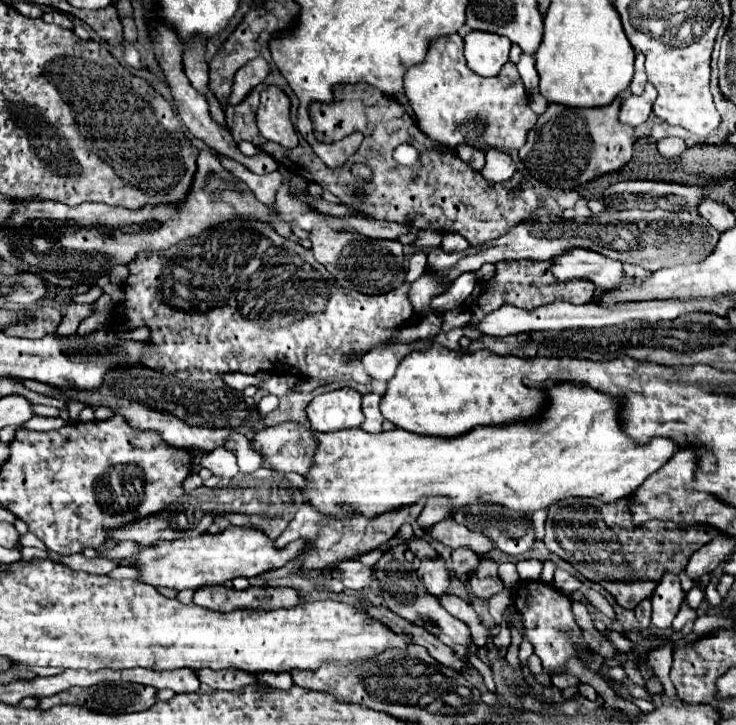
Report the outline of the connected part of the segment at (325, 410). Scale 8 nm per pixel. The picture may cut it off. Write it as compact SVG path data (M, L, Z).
M349 387L317 395L307 407L311 427L319 433L361 427L361 399L363 395Z

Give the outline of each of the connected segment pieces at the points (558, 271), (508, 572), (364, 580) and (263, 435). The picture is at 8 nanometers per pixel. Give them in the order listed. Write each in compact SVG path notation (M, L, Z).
M571 249L565 255L553 259L553 275L559 281L569 279L587 279L603 289L603 285L611 287L615 281L623 281L623 269L619 261L603 257L591 249Z
M504 562L500 564L498 573L500 579L505 583L505 587L508 589L511 589L517 582L520 581L515 563Z
M351 559L351 561L341 561L337 565L337 569L331 571L331 577L333 579L339 579L345 587L349 589L363 589L369 585L369 581L373 579L371 577L371 567L359 563L357 559Z
M281 423L255 433L253 449L265 455L271 469L309 473L317 451L317 433L301 423Z

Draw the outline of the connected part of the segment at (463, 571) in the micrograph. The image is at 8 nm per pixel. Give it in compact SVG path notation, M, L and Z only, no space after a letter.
M455 549L451 553L451 561L453 561L453 571L459 579L467 579L467 573L469 571L475 571L477 563L479 563L479 557L471 551L471 549Z

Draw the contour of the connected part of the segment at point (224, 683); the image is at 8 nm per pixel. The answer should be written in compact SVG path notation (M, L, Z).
M197 669L195 671L197 679L213 689L227 689L227 691L235 691L241 689L245 685L253 685L259 683L255 679L255 675L251 673L243 673L239 669L221 669L221 671L213 671L213 669Z

